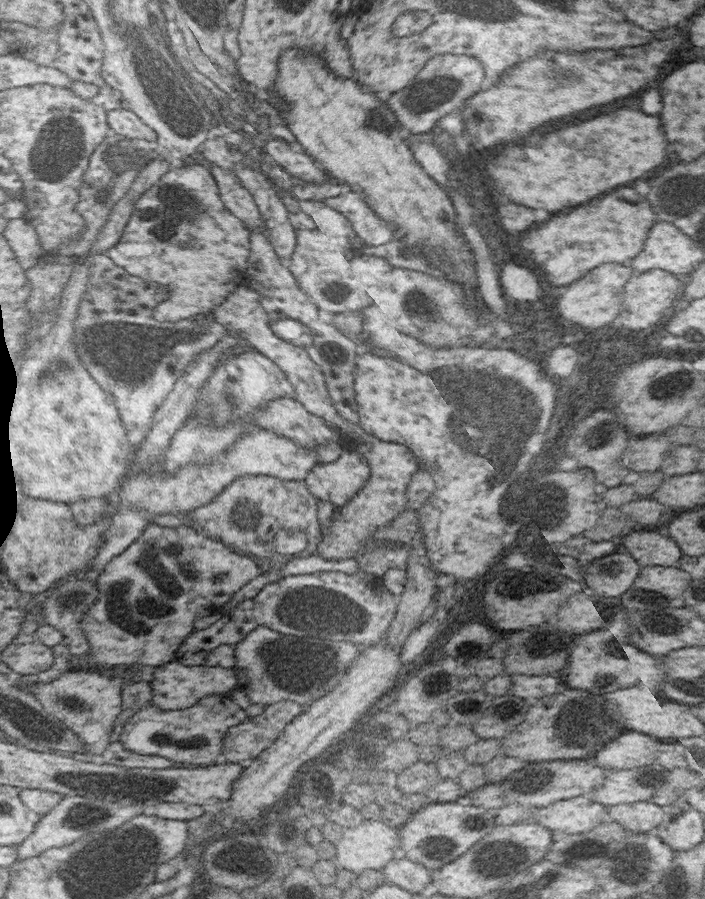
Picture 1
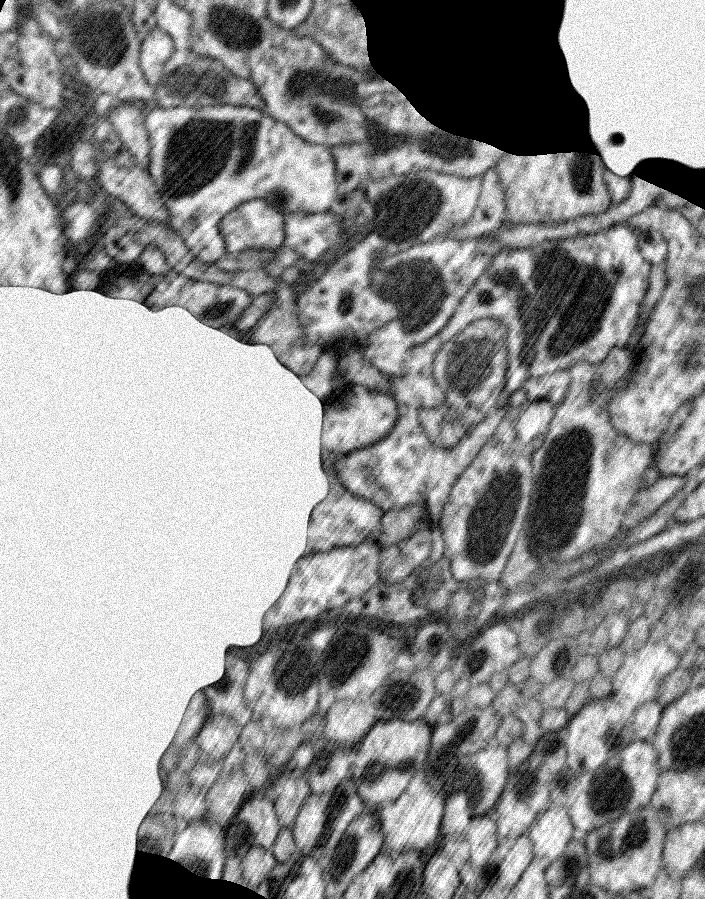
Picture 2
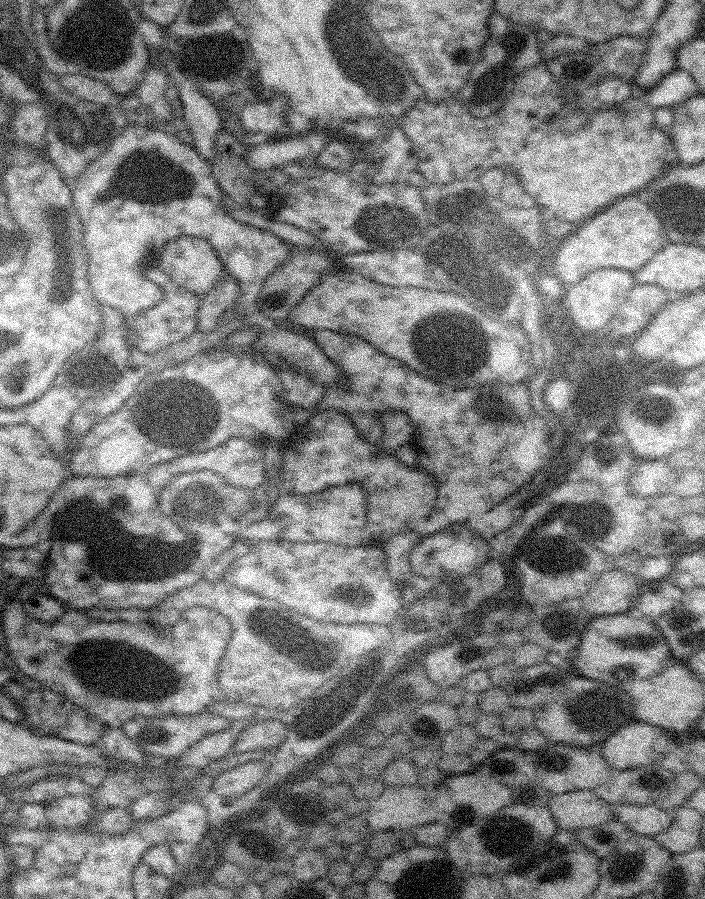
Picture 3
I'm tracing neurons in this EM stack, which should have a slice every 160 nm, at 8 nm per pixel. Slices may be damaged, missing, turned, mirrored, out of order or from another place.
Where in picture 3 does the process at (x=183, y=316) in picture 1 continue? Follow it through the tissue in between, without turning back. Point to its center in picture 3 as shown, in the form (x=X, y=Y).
(x=149, y=188)

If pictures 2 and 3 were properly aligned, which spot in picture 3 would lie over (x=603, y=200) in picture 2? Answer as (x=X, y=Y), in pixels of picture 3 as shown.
(x=19, y=545)

